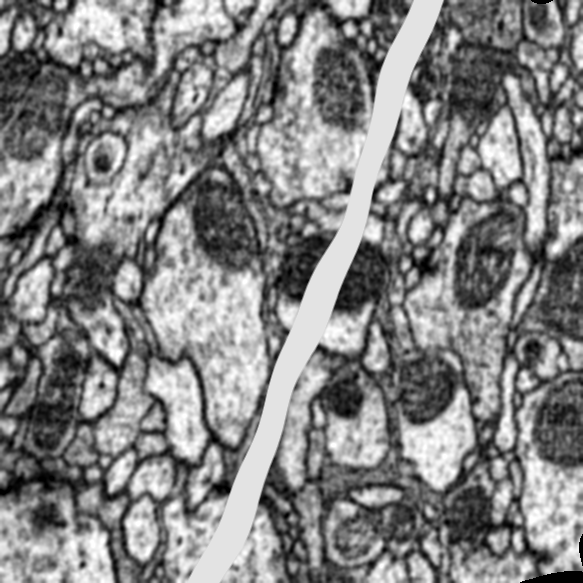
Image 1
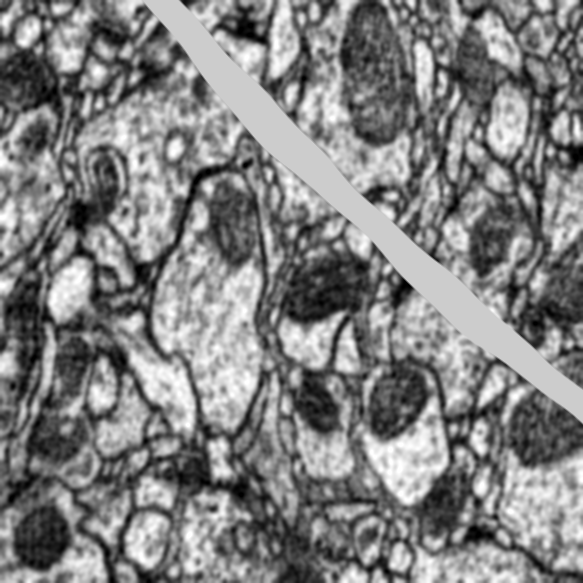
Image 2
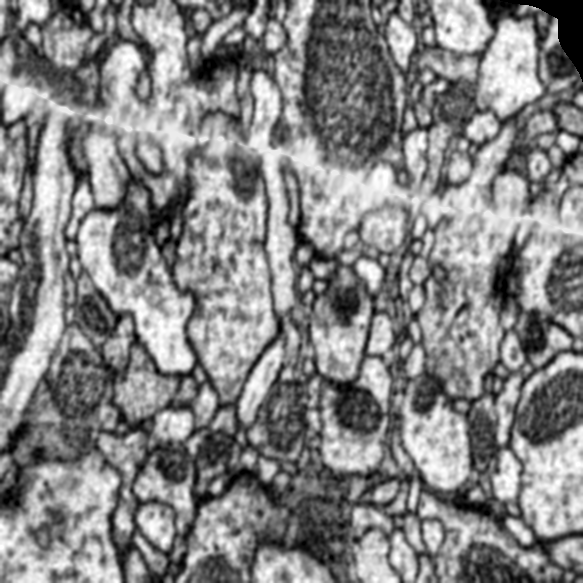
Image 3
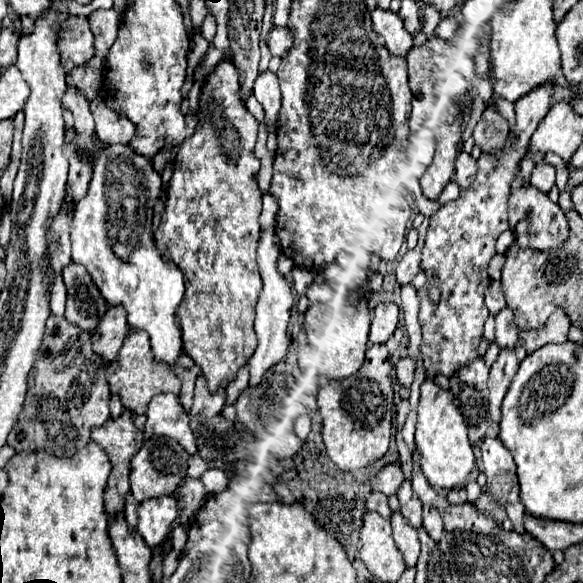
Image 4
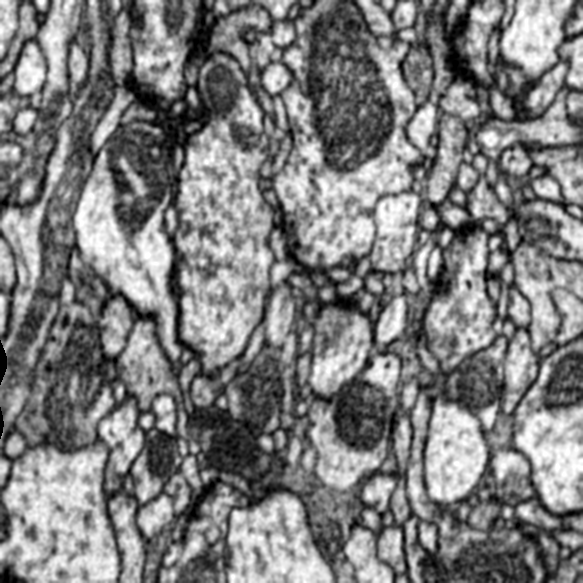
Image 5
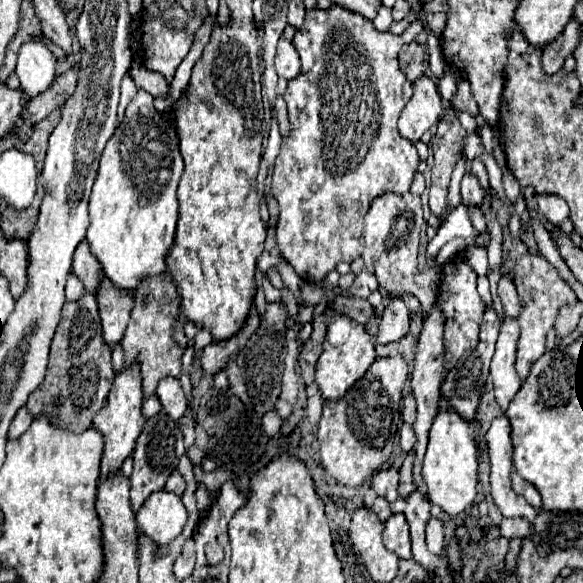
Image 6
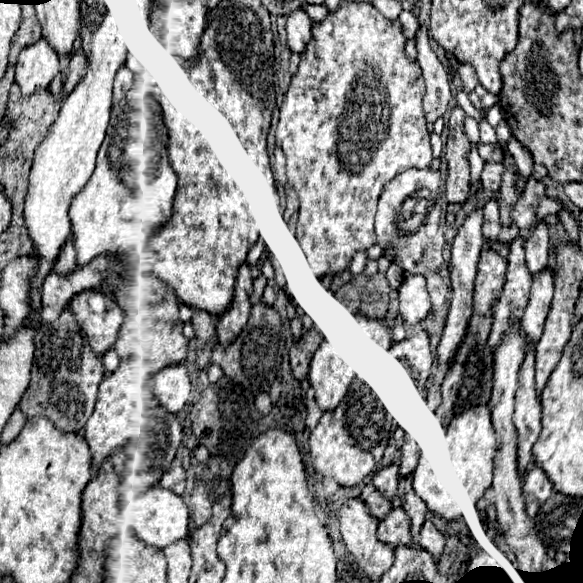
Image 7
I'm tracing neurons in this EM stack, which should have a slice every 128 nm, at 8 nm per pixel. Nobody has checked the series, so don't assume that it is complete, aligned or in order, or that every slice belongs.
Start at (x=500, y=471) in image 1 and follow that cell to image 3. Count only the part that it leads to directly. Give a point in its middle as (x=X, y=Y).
(x=506, y=482)

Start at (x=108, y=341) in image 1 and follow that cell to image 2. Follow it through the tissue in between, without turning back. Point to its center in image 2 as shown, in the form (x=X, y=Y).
(x=200, y=94)

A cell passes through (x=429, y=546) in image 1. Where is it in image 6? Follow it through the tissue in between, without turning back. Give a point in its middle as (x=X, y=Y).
(x=436, y=541)

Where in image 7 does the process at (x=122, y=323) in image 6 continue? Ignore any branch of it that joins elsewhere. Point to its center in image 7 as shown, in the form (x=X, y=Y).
(x=99, y=314)

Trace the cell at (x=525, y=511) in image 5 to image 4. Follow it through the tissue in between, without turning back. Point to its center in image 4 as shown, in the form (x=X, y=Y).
(x=555, y=536)

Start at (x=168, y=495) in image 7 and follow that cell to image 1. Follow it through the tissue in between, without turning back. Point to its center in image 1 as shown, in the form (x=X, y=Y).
(x=142, y=536)

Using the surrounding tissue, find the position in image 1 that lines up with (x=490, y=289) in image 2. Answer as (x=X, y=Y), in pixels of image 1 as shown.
(x=490, y=302)

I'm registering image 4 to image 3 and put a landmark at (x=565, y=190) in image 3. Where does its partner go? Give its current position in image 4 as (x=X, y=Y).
(x=568, y=187)

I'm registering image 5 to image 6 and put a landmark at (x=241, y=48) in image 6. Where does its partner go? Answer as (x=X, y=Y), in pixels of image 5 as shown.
(x=235, y=56)

